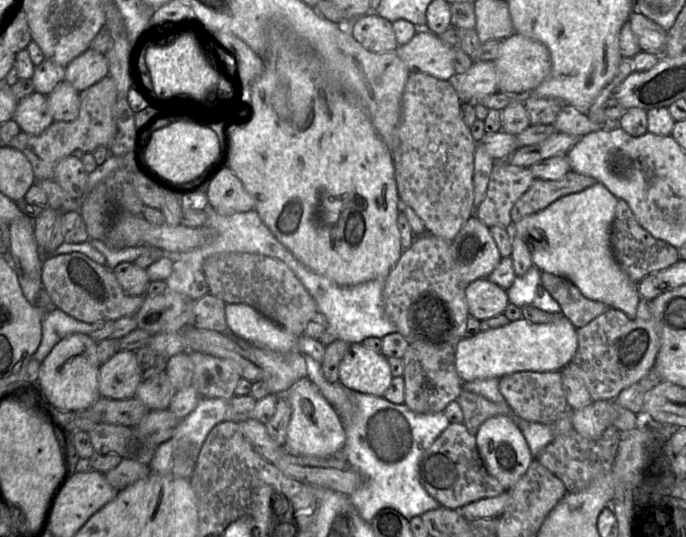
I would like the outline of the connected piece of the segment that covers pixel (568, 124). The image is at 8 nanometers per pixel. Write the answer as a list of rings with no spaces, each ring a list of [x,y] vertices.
[[[565,105],[552,124],[556,131],[582,137],[601,129],[613,129],[619,126],[618,121],[607,121],[606,124],[593,122],[587,113],[580,112],[571,105]]]

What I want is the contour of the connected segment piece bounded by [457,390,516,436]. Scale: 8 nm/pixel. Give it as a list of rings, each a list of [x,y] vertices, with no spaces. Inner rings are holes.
[[[463,390],[457,399],[464,415],[464,425],[472,435],[477,435],[480,426],[494,416],[509,416],[515,418],[514,412],[505,404],[494,403],[485,397]]]

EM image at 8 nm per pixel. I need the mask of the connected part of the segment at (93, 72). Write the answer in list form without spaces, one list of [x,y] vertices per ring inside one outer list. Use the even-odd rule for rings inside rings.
[[[88,49],[68,64],[64,80],[81,93],[107,77],[108,73],[106,55]]]

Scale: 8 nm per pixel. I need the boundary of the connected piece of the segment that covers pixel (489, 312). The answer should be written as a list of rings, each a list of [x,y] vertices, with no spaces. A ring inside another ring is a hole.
[[[487,278],[466,288],[466,300],[470,316],[480,321],[503,314],[510,303],[507,291]]]

